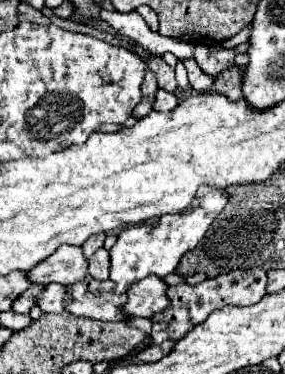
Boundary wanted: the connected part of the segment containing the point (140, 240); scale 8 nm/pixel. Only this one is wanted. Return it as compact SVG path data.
M205 185L199 189L197 199L195 199L195 203L201 203L201 205L191 205L183 213L165 215L153 225L125 227L117 237L117 243L109 251L109 255L111 255L111 281L115 283L115 291L125 293L131 283L135 283L147 275L165 277L165 275L173 273L179 259L203 239L209 225L223 211L227 201L229 201L229 195L225 189Z

